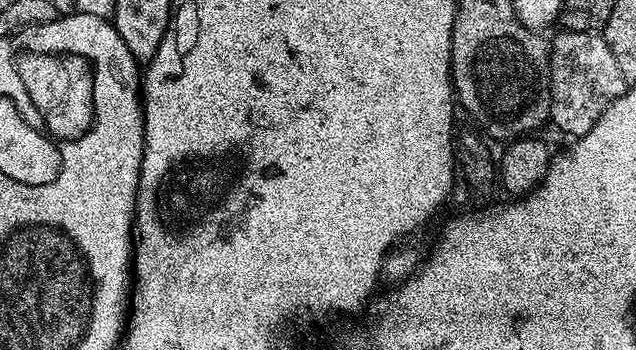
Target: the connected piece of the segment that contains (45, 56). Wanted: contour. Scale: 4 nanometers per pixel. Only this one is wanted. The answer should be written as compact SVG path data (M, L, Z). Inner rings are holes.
M26 43L17 56L16 70L24 84L27 100L36 109L36 117L48 124L53 138L73 144L81 141L95 126L98 63L88 57L88 53L72 53L72 49L40 49L40 45Z

